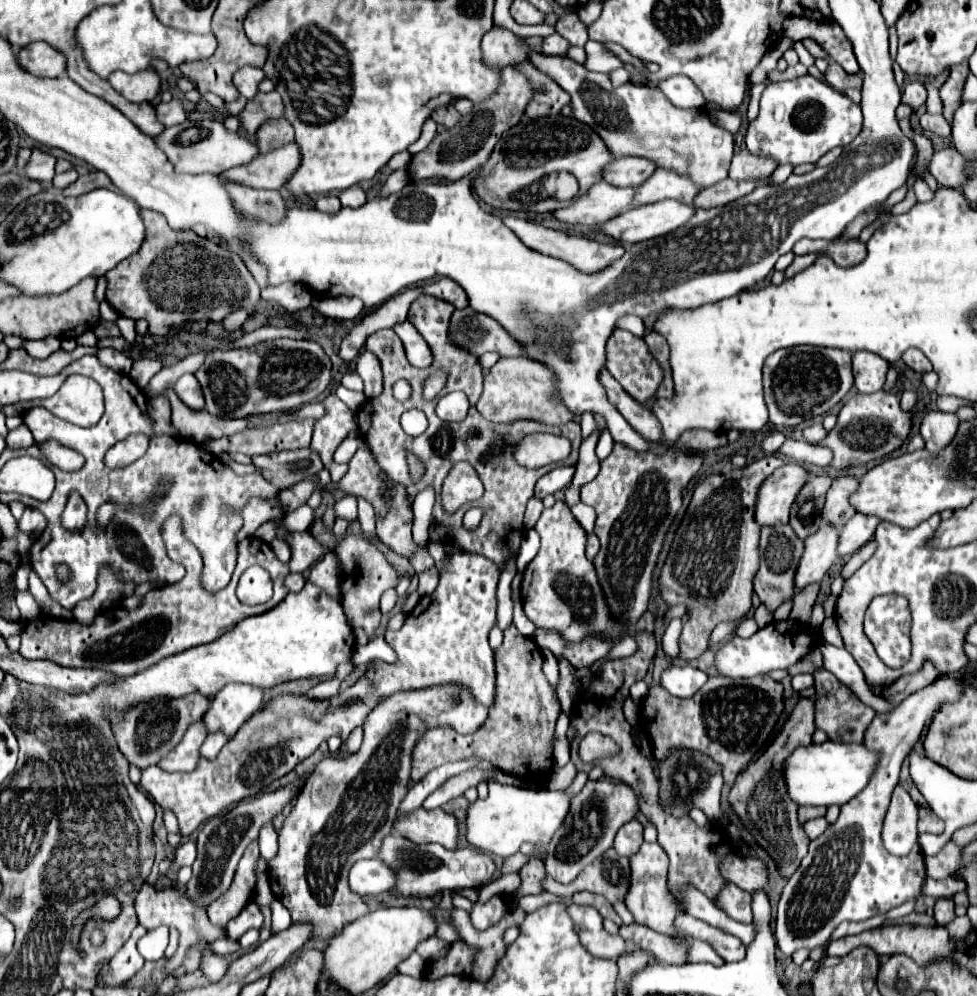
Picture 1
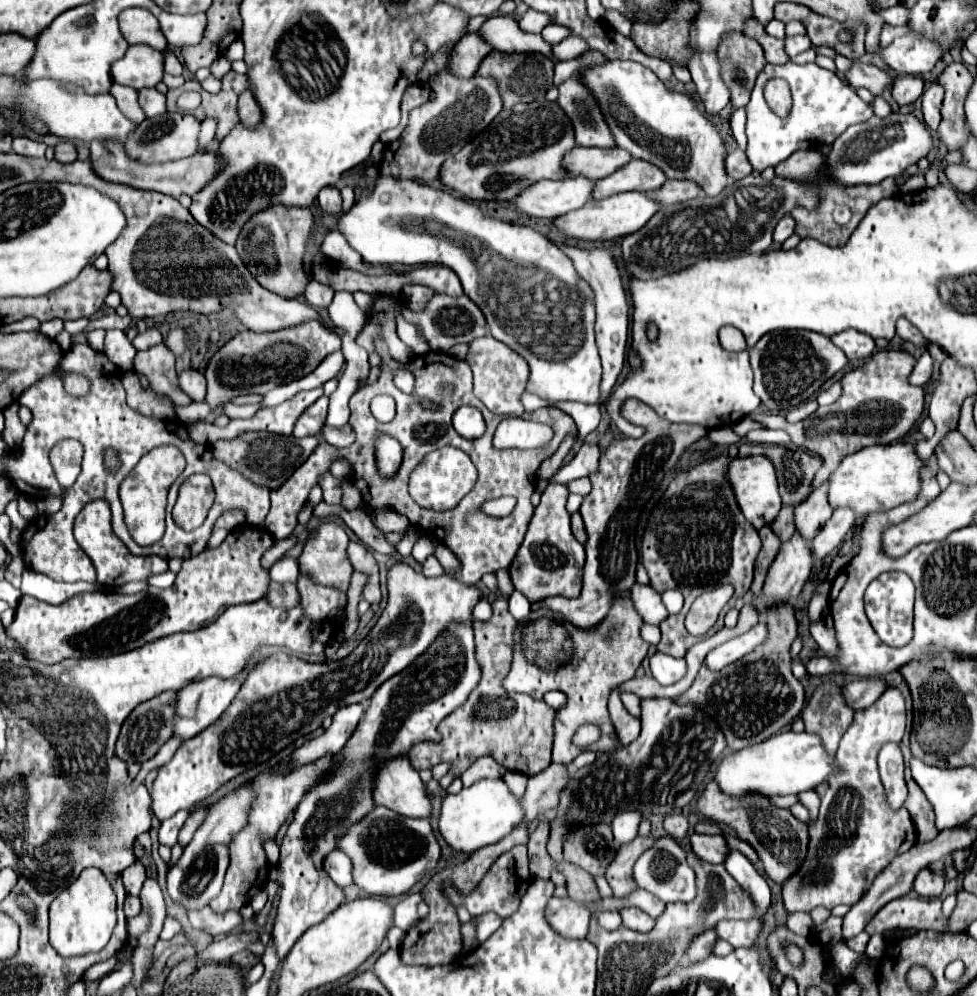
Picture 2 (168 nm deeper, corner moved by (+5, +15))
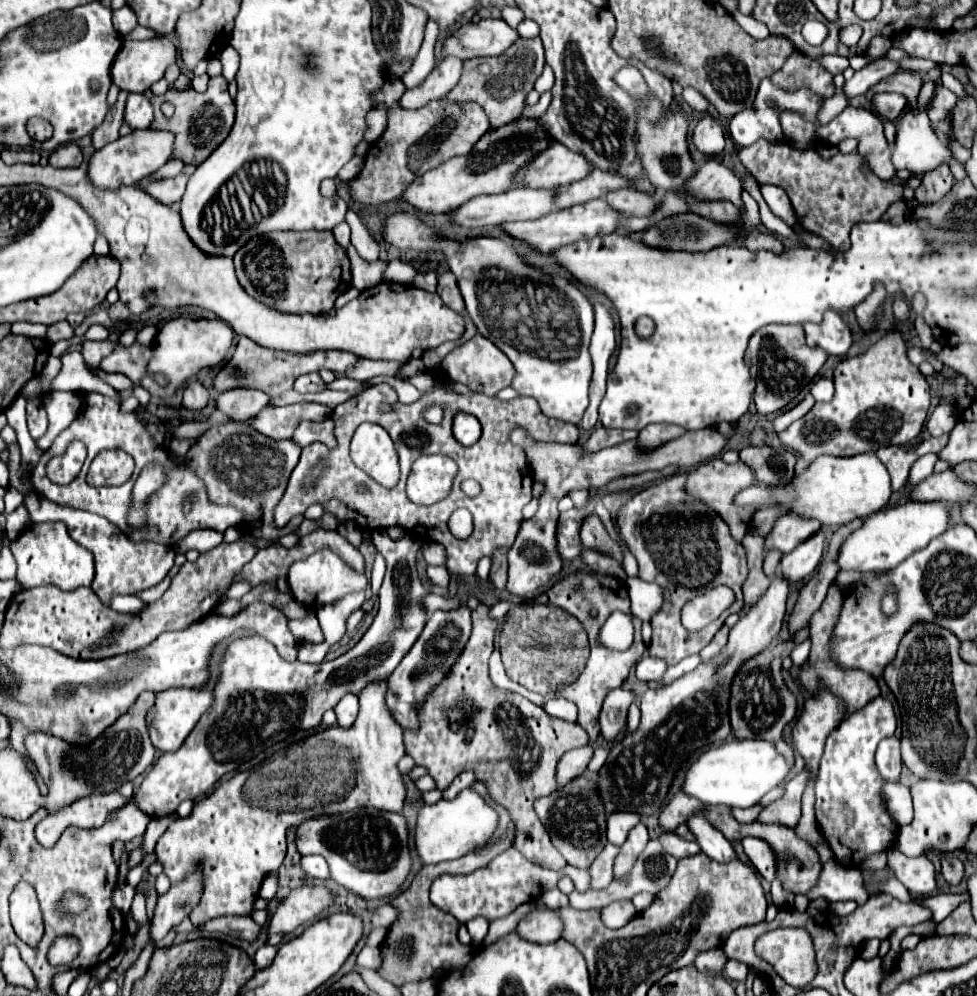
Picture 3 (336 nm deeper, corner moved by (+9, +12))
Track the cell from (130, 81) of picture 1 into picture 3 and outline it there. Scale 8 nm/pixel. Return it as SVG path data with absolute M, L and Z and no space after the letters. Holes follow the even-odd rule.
M170 38L124 42L114 64L112 82L126 92L146 92L176 62L176 46Z

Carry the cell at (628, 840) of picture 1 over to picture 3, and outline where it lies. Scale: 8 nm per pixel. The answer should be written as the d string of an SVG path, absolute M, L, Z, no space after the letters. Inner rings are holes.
M616 812L608 816L608 842L622 846L628 832L640 822L640 816L634 816L630 812Z

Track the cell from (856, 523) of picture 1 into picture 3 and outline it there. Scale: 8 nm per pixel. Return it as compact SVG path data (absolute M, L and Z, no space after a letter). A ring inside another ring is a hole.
M822 528L810 540L802 542L794 552L782 556L780 572L790 582L802 580L804 576L812 574L816 570L816 566L820 564L820 560L822 560L826 542L828 542L828 532L826 532L826 528Z

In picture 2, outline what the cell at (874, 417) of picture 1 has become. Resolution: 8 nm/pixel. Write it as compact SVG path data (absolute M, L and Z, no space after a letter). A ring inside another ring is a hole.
M880 349L864 365L848 371L842 377L844 389L842 397L836 403L828 407L818 407L810 417L800 423L780 423L794 445L822 457L822 469L814 475L812 489L822 485L846 455L868 445L894 443L914 427L924 411L924 389L908 383L914 365L916 359L908 351Z

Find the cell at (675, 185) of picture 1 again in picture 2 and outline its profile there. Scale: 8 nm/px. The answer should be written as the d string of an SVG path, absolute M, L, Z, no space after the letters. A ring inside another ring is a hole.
M632 159L626 165L622 165L622 169L600 179L592 199L598 201L598 199L604 199L616 193L626 193L626 191L652 191L662 187L664 181L666 181L666 175L656 165L648 161Z

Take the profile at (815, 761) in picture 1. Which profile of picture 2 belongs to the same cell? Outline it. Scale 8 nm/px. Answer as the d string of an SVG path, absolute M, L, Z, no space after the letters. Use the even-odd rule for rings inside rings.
M784 731L762 743L754 743L746 749L726 753L720 761L714 781L720 791L734 797L744 797L746 793L762 793L764 797L802 793L814 789L818 783L826 781L830 773L836 773L834 757L830 757L820 739L810 733Z

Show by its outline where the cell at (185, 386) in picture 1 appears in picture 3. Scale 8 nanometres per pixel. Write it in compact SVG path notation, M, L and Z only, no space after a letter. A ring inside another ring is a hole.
M190 380L188 386L184 388L182 406L194 412L194 410L202 410L206 404L208 404L208 390L198 380Z

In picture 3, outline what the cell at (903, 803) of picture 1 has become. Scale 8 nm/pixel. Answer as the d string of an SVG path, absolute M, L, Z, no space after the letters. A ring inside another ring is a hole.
M896 736L886 738L878 744L876 768L886 782L900 782L902 758L900 758L900 740Z

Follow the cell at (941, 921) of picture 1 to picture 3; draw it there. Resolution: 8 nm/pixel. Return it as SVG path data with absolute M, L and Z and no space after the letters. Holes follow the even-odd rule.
M896 848L888 852L888 868L894 868L896 878L906 886L910 894L926 896L936 890L934 880L934 864L926 856L908 858Z

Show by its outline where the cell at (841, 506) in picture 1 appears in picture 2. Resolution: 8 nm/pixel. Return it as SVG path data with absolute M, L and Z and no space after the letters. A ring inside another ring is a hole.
M820 485L798 509L794 509L796 531L802 533L802 539L812 541L822 525L832 517L832 507L826 501L826 485Z

